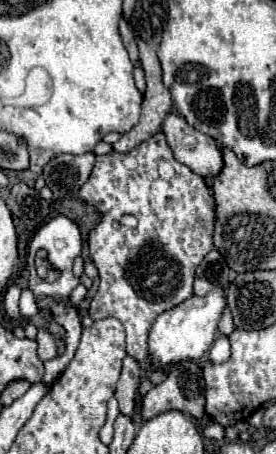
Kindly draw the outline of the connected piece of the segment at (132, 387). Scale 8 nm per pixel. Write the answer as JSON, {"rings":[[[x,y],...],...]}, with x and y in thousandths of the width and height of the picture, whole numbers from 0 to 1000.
{"rings":[[[457,784],[442,824],[420,850],[420,877],[442,912],[464,912],[464,916],[486,912],[486,877],[493,877],[500,846],[507,846],[507,806],[478,784]]]}

